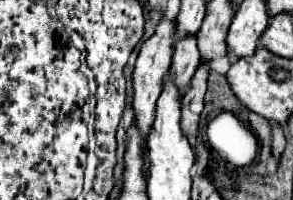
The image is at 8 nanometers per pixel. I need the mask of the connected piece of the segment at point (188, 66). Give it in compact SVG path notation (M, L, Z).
M187 35L175 43L171 73L179 81L179 89L187 91L187 81L191 73L195 73L195 65L199 65L199 49L197 49L197 35Z

